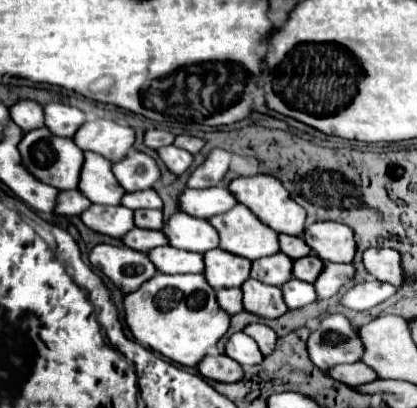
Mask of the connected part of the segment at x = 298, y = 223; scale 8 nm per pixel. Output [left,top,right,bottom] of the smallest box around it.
[228,175,306,235]

